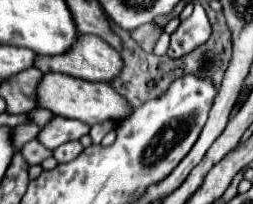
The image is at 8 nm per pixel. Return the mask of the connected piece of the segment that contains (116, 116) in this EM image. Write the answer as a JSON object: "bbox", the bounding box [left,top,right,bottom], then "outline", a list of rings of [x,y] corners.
{"bbox":[35,72,133,126],"outline":[[[59,72],[43,74],[39,86],[35,88],[35,94],[37,94],[37,108],[51,110],[55,116],[73,118],[89,126],[101,124],[105,120],[113,120],[115,124],[121,124],[133,112],[127,100],[119,96],[107,82],[85,82],[81,78],[73,78],[69,74],[59,74]]]}

